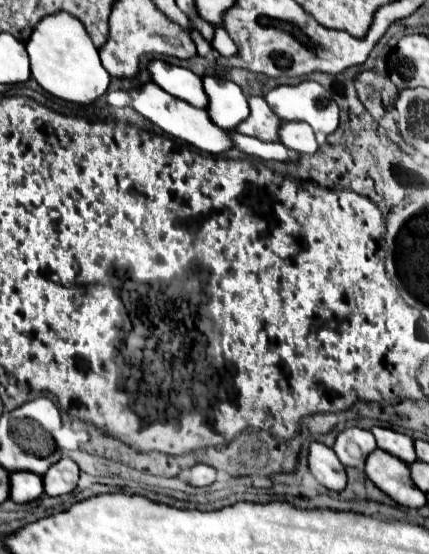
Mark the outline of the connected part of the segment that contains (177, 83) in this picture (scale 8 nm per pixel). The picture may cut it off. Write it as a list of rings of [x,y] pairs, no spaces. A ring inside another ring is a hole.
[[[151,60],[149,72],[153,82],[159,84],[165,92],[179,96],[181,100],[187,100],[191,106],[197,106],[197,108],[207,106],[209,98],[203,88],[203,80],[195,72],[181,66],[171,66],[161,60]]]

